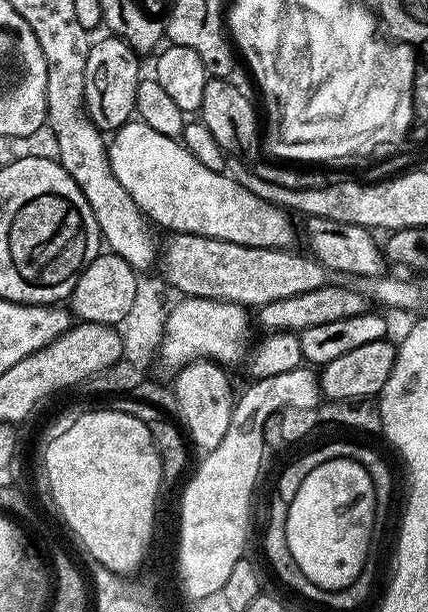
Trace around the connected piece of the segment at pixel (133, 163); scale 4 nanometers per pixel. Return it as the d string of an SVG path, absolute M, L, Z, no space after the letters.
M131 121L113 132L108 150L116 181L132 193L132 201L151 224L167 227L170 233L207 235L245 247L295 246L287 212L256 197L256 193L248 193L229 174L213 171L214 167L202 163L185 142L156 133L141 121Z

